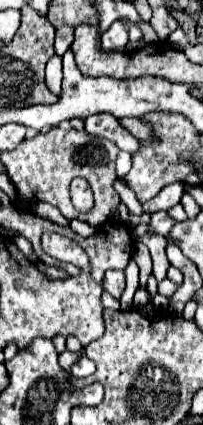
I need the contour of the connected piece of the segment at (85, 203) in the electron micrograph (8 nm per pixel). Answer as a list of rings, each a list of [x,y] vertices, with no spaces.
[[[75,178],[70,185],[71,201],[80,213],[87,213],[94,206],[94,196],[89,182],[85,178]]]

